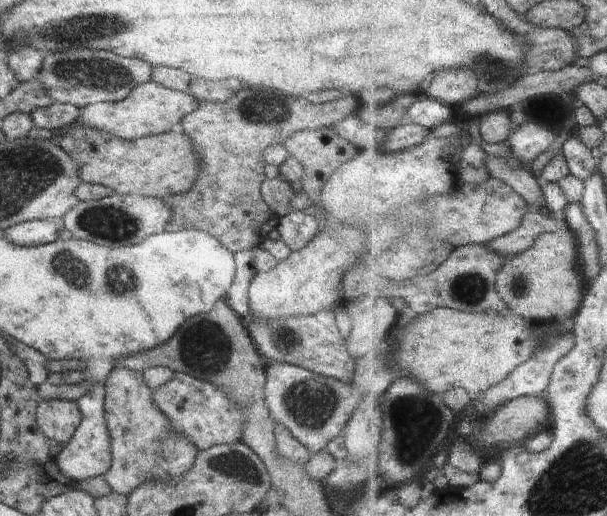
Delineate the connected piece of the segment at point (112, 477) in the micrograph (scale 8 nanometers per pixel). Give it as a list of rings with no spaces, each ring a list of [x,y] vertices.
[[[127,368],[111,370],[105,387],[105,424],[111,436],[111,468],[104,475],[115,492],[129,496],[149,480],[171,480],[193,468],[197,446],[179,436],[167,416],[153,404],[153,391],[145,384],[143,371]]]

